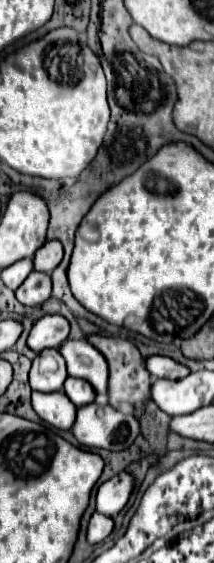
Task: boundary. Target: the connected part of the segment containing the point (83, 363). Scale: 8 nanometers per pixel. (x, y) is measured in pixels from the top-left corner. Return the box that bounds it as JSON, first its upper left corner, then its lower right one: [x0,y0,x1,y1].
[60,340,108,394]

